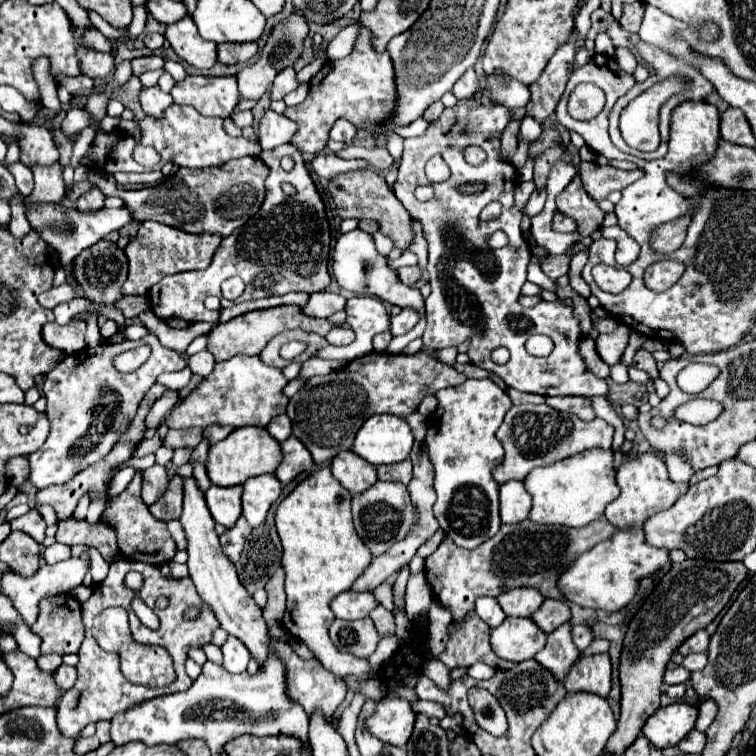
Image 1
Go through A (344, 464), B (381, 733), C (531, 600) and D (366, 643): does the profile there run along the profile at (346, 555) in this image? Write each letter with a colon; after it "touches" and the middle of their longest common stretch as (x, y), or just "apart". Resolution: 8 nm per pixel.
A: touches (339, 481)
B: touches (385, 694)
C: apart
D: touches (337, 648)

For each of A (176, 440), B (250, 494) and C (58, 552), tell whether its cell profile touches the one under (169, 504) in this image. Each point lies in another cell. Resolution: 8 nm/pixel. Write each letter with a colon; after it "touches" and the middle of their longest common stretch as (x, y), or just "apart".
A: apart
B: apart
C: apart

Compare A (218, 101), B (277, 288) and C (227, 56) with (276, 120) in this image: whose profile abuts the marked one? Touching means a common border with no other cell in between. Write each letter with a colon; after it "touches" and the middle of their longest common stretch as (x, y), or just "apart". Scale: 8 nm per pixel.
A: apart
B: touches (281, 144)
C: apart

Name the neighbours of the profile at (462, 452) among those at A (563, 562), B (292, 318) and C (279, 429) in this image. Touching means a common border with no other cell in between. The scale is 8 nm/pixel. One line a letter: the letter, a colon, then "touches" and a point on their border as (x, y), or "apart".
A: touches (477, 546)
B: apart
C: apart

